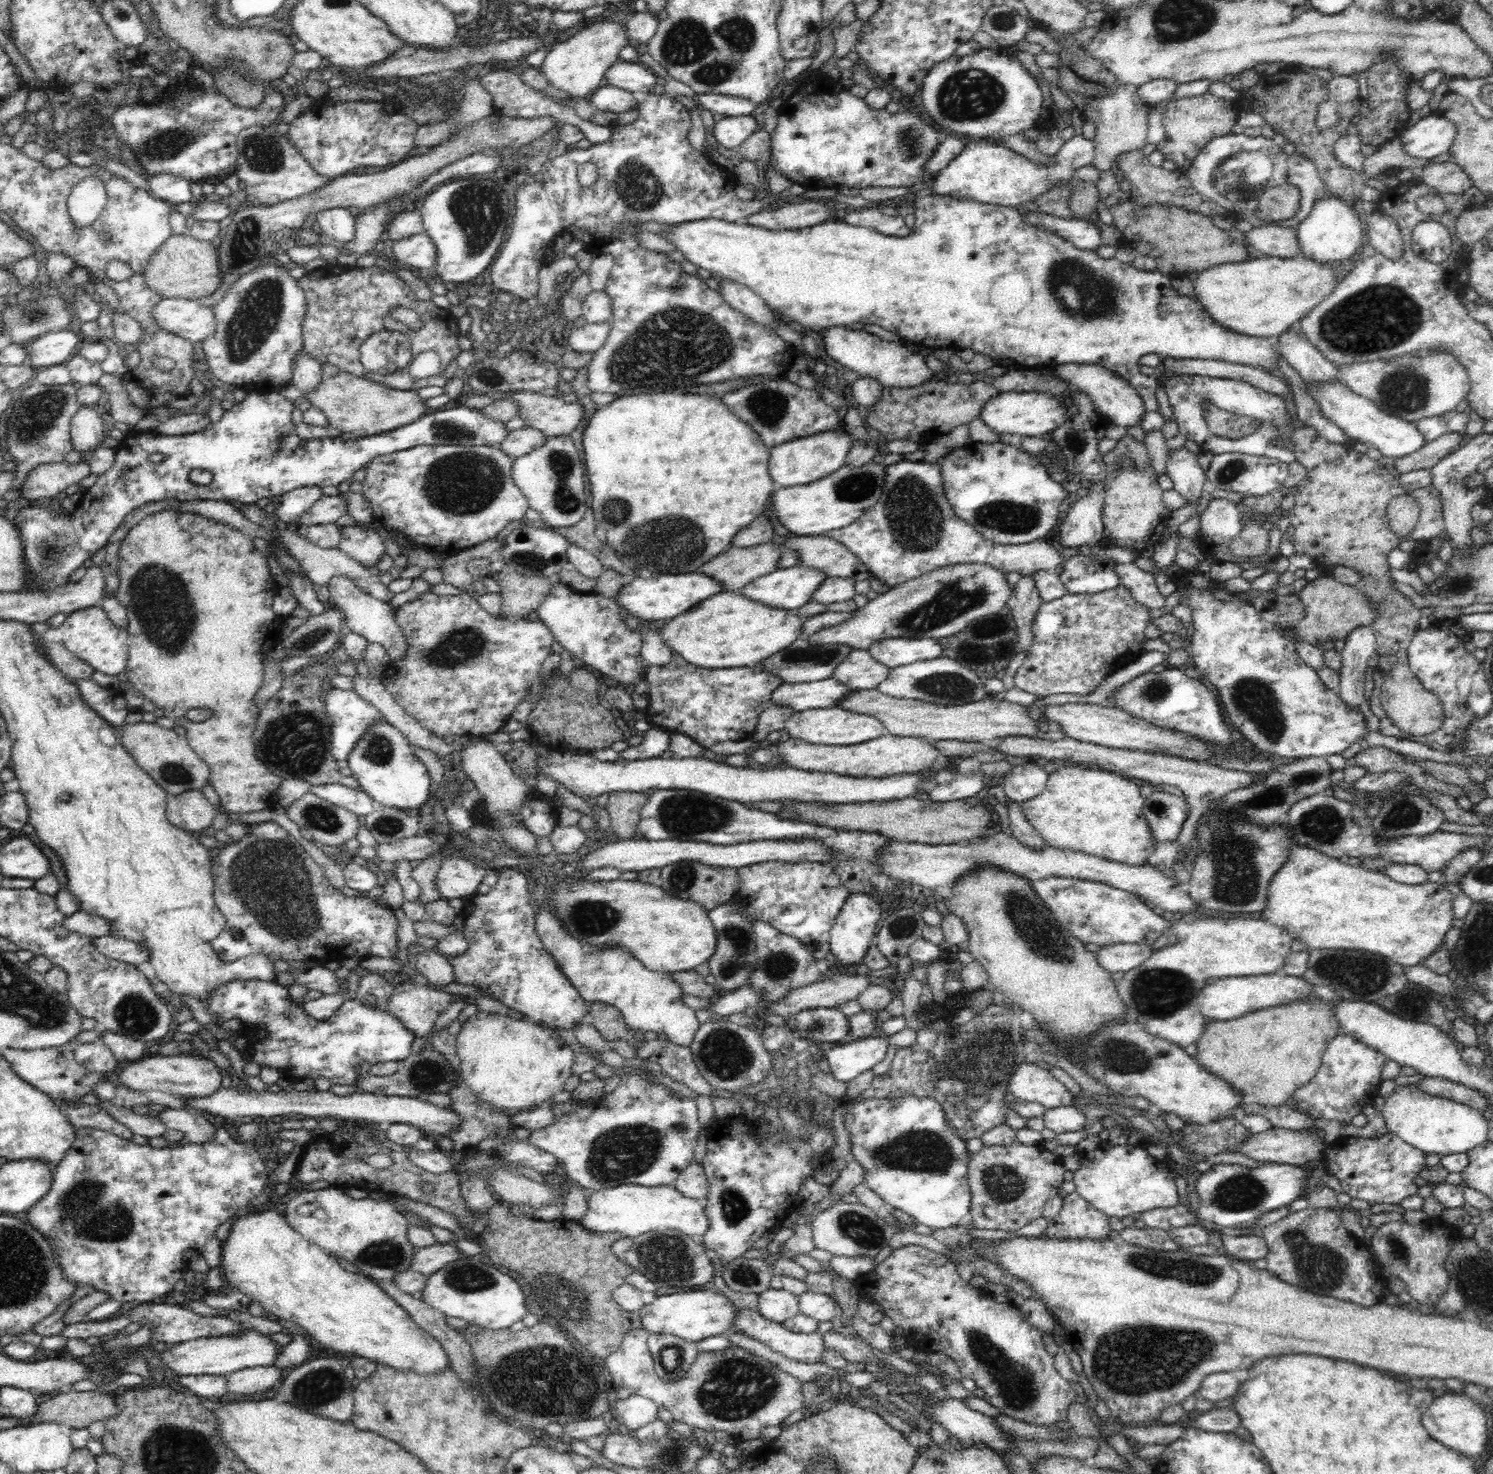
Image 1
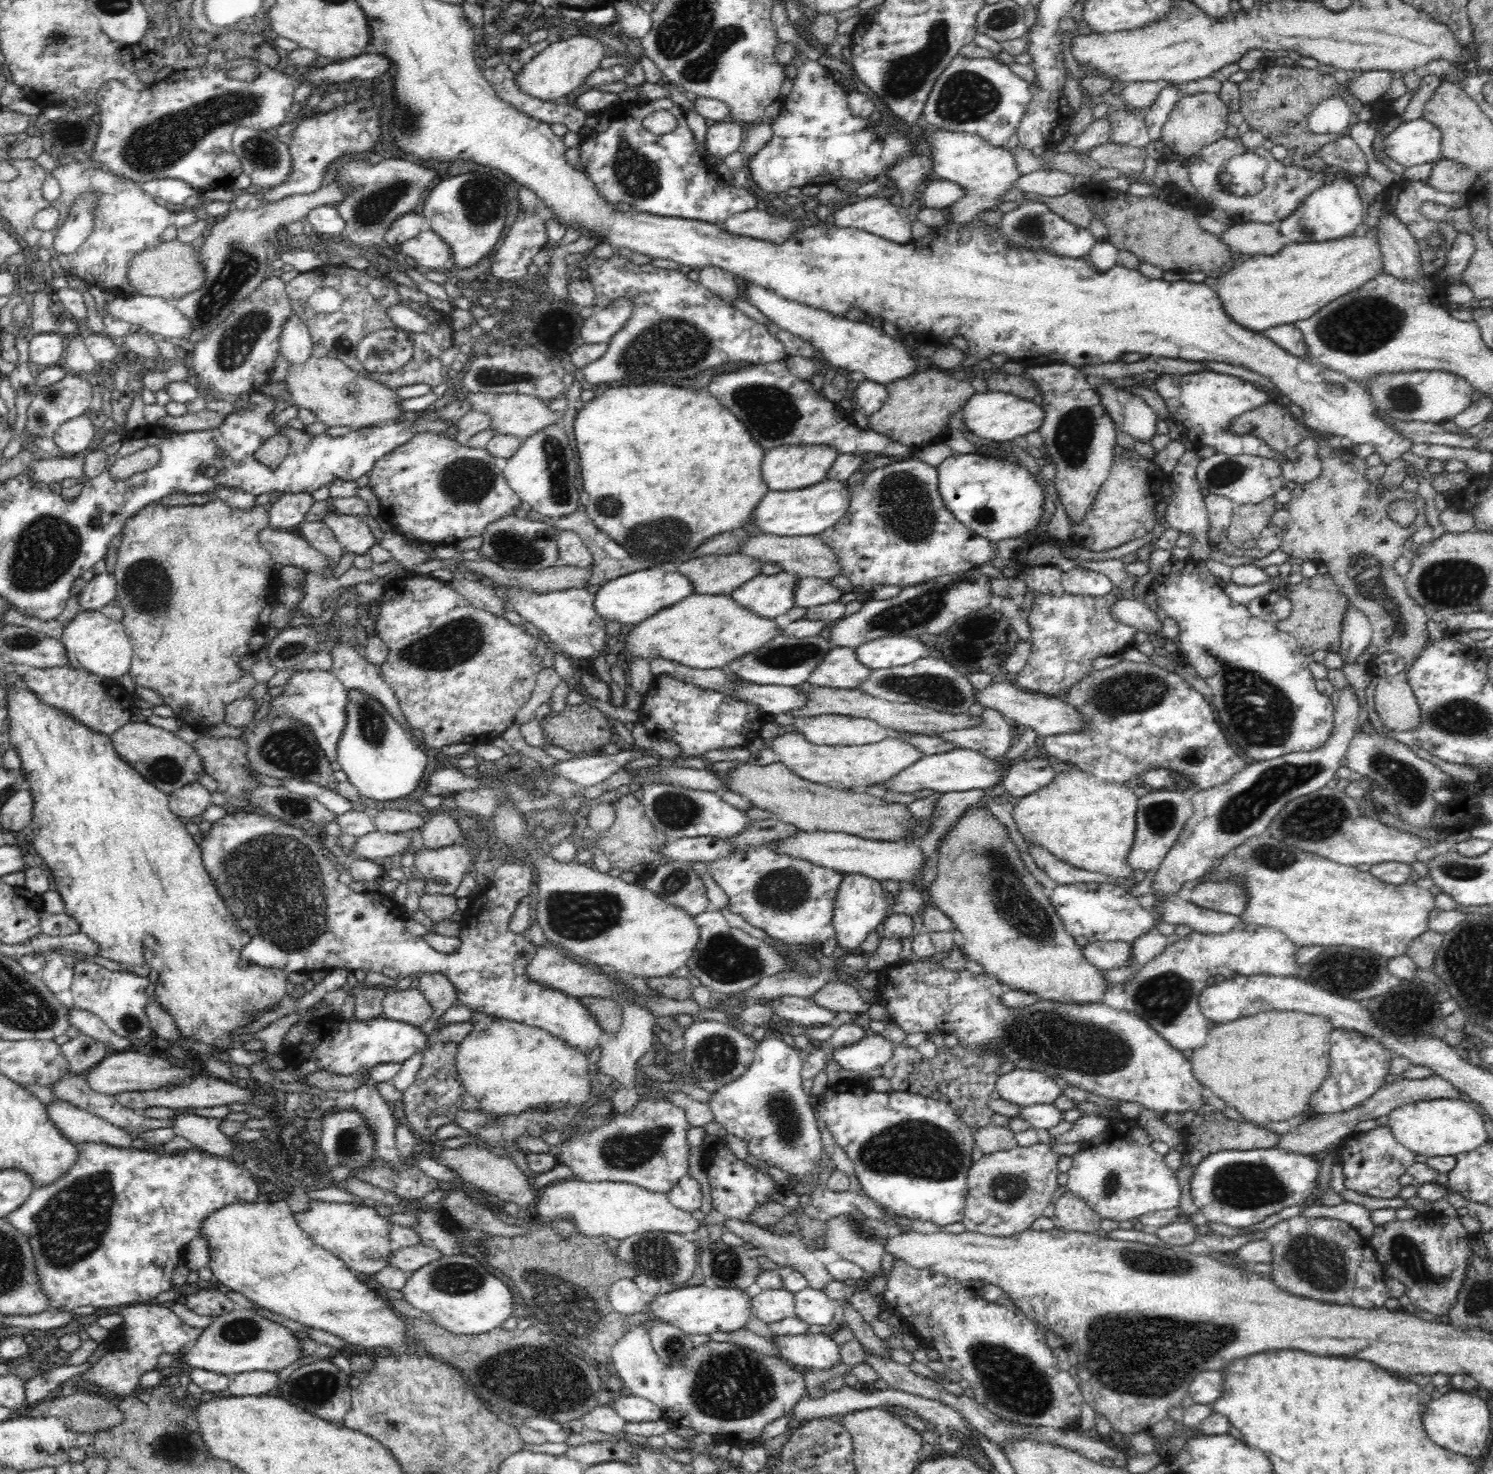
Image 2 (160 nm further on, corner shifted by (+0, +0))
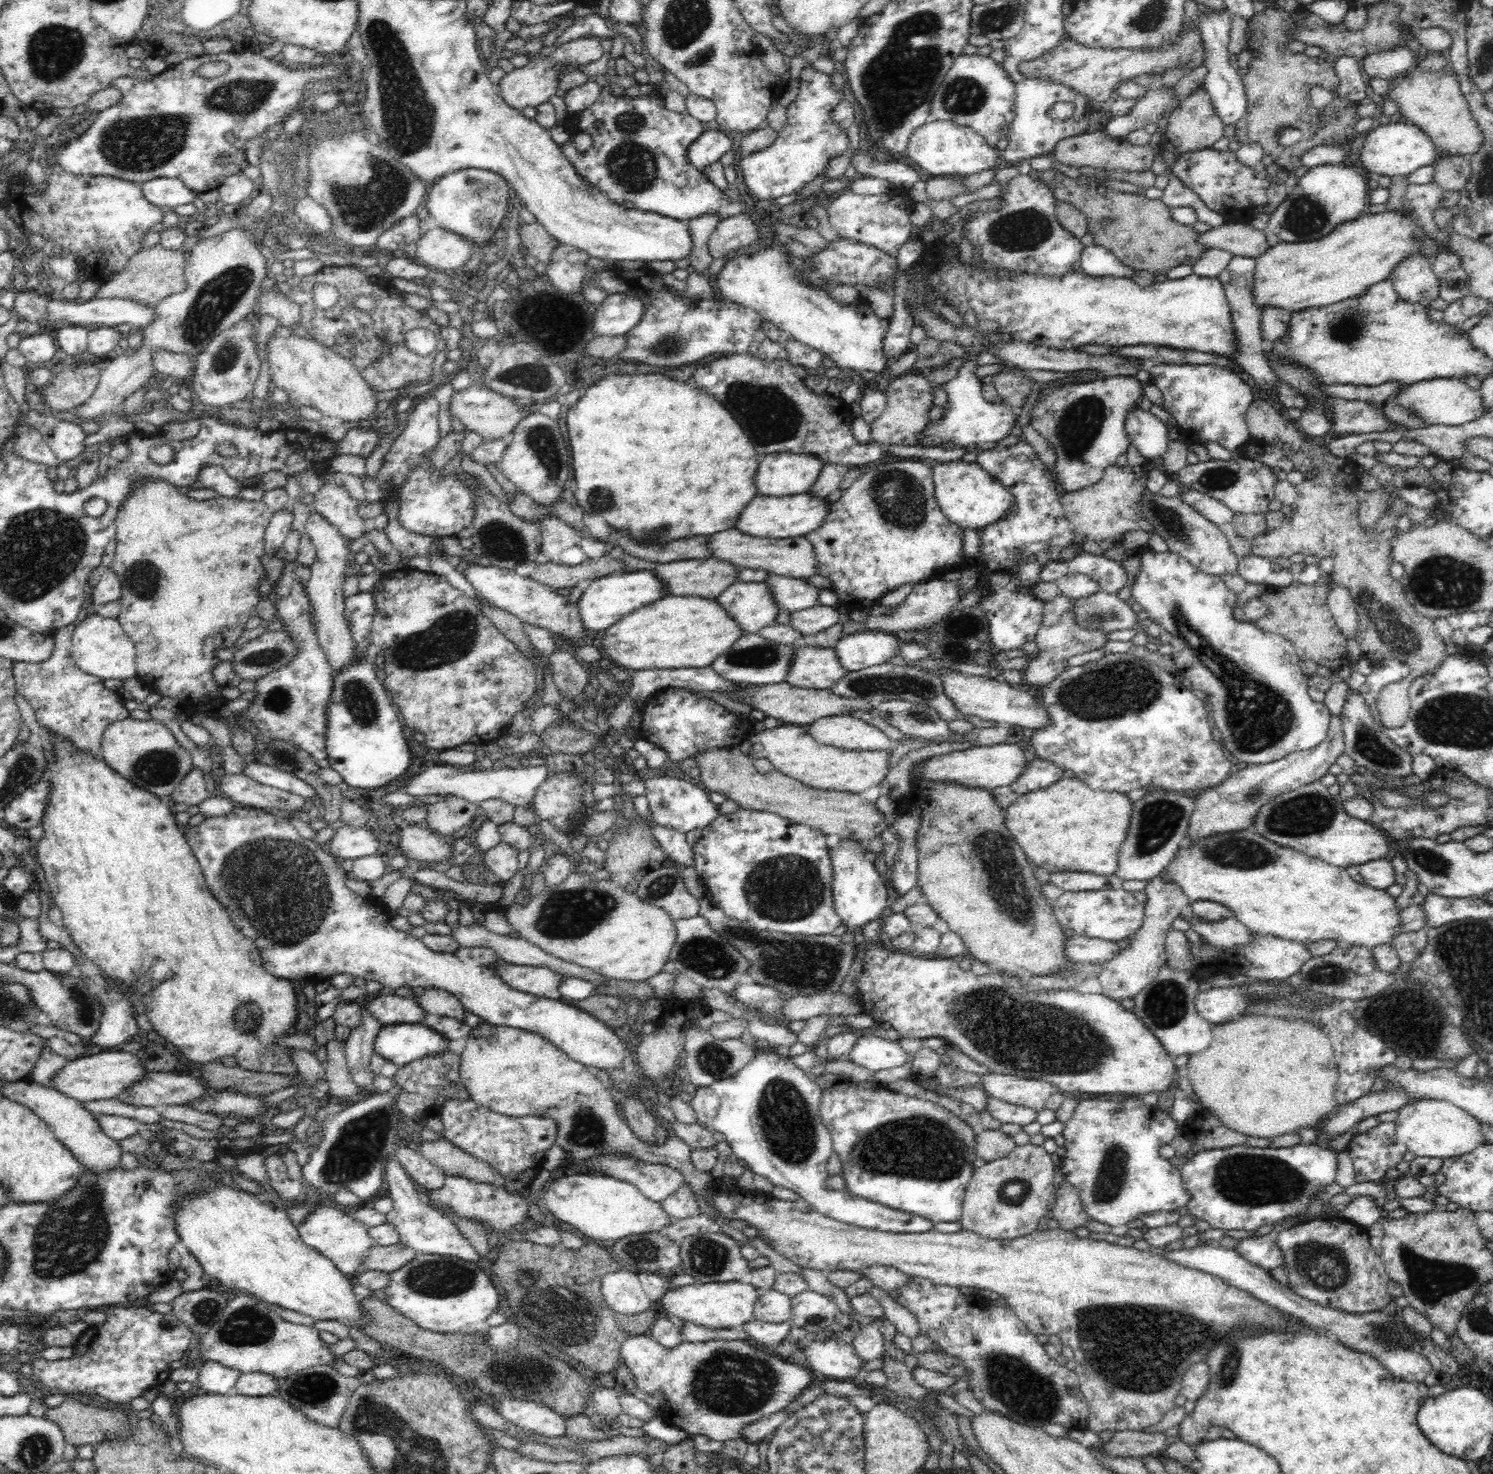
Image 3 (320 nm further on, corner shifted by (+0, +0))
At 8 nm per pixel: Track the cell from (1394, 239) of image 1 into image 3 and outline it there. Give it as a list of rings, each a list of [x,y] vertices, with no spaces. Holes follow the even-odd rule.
[[[1410,254],[1394,268],[1390,279],[1398,297],[1406,303],[1418,303],[1426,309],[1439,298],[1440,279],[1434,274],[1430,258]]]

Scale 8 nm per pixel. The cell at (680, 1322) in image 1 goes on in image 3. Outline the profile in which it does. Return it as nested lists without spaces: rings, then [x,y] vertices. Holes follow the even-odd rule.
[[[747,1280],[707,1282],[669,1289],[661,1296],[661,1304],[667,1316],[674,1315],[680,1320],[690,1321],[707,1329],[741,1328],[748,1321],[754,1320],[754,1306],[758,1301],[759,1291]]]

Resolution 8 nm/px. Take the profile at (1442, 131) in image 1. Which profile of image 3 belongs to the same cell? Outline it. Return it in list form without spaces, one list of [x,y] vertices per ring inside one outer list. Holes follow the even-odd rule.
[[[1400,120],[1386,125],[1375,124],[1366,134],[1360,152],[1360,162],[1364,168],[1371,173],[1384,175],[1389,178],[1393,176],[1408,177],[1422,166],[1435,165],[1441,155],[1430,137],[1415,124]]]

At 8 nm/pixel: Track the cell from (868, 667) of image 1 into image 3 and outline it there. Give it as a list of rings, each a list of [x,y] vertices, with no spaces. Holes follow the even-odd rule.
[[[801,642],[790,662],[786,683],[806,689],[830,689],[848,674],[840,667],[832,648],[816,648]]]

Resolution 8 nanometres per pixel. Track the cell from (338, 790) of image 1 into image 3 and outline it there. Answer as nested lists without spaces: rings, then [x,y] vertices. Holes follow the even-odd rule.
[[[256,761],[247,763],[244,766],[243,776],[248,776],[258,783],[302,796],[304,799],[314,799],[318,796],[316,790],[304,780],[300,780],[293,774],[288,774],[288,772],[284,772],[274,766],[260,764]]]

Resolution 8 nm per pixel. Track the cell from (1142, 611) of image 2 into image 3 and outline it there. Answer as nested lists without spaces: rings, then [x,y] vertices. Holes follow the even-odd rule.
[[[1098,591],[1087,597],[1074,599],[1072,612],[1076,624],[1084,630],[1103,630],[1104,632],[1130,630],[1134,628],[1142,630],[1139,625],[1140,619],[1136,619],[1136,606],[1130,606],[1117,595],[1108,594],[1104,591]]]

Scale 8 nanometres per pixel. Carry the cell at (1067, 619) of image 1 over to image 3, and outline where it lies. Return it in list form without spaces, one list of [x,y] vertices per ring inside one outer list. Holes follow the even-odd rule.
[[[1060,594],[1049,601],[1044,601],[1042,624],[1040,624],[1035,638],[1039,654],[1026,664],[1024,685],[1044,687],[1046,684],[1050,684],[1058,674],[1062,674],[1064,670],[1070,668],[1067,663],[1069,658],[1102,649],[1107,642],[1110,642],[1107,637],[1110,632],[1084,630],[1076,624],[1072,612],[1073,600],[1074,598]]]

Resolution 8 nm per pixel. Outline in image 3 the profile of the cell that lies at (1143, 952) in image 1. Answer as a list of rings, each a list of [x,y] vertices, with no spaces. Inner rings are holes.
[[[1076,934],[1066,938],[1063,949],[1072,963],[1086,964],[1106,964],[1120,952],[1116,941]]]

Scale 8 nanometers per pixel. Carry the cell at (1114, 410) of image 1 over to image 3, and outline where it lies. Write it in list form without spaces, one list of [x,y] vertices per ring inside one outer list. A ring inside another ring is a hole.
[[[1140,407],[1132,408],[1126,416],[1126,432],[1131,444],[1152,464],[1155,458],[1164,456],[1175,434],[1158,417]]]

